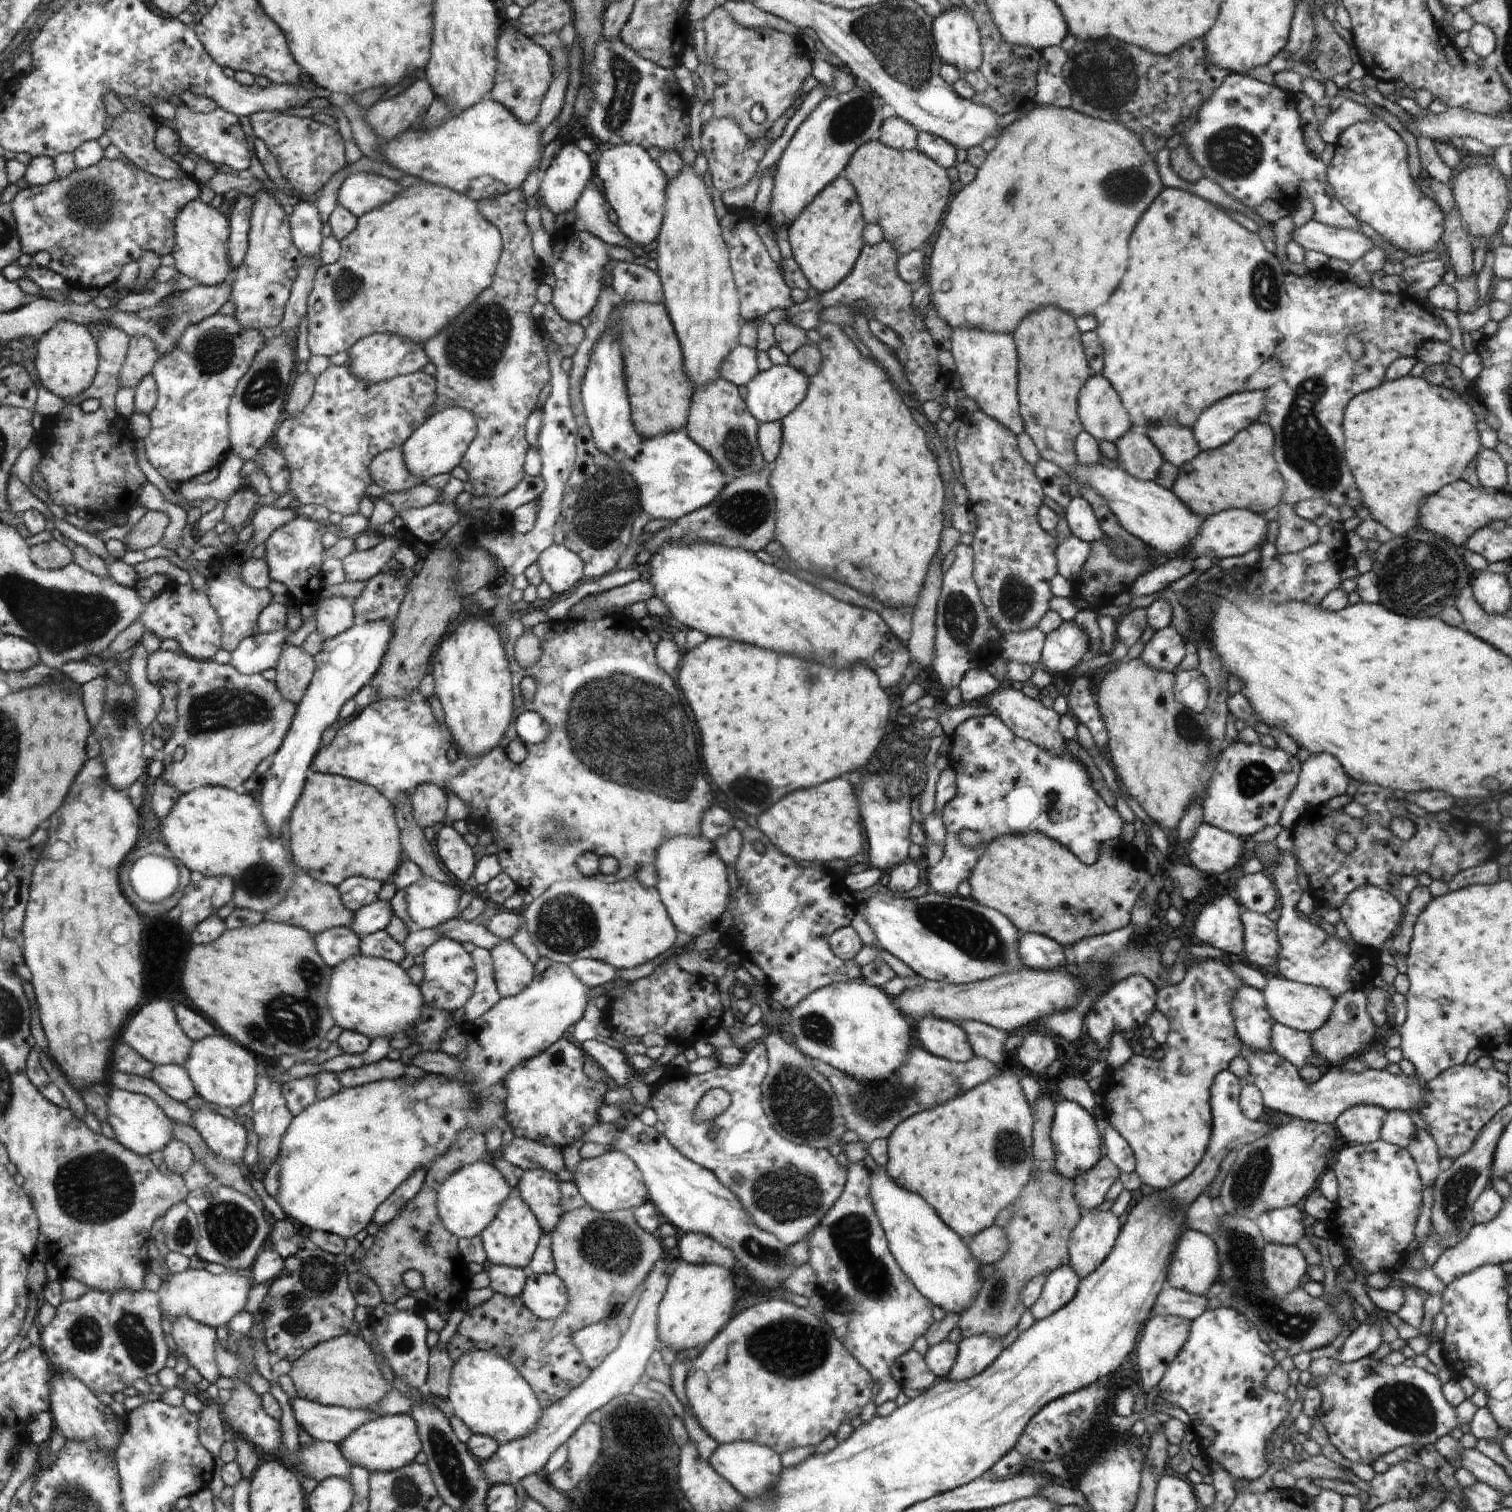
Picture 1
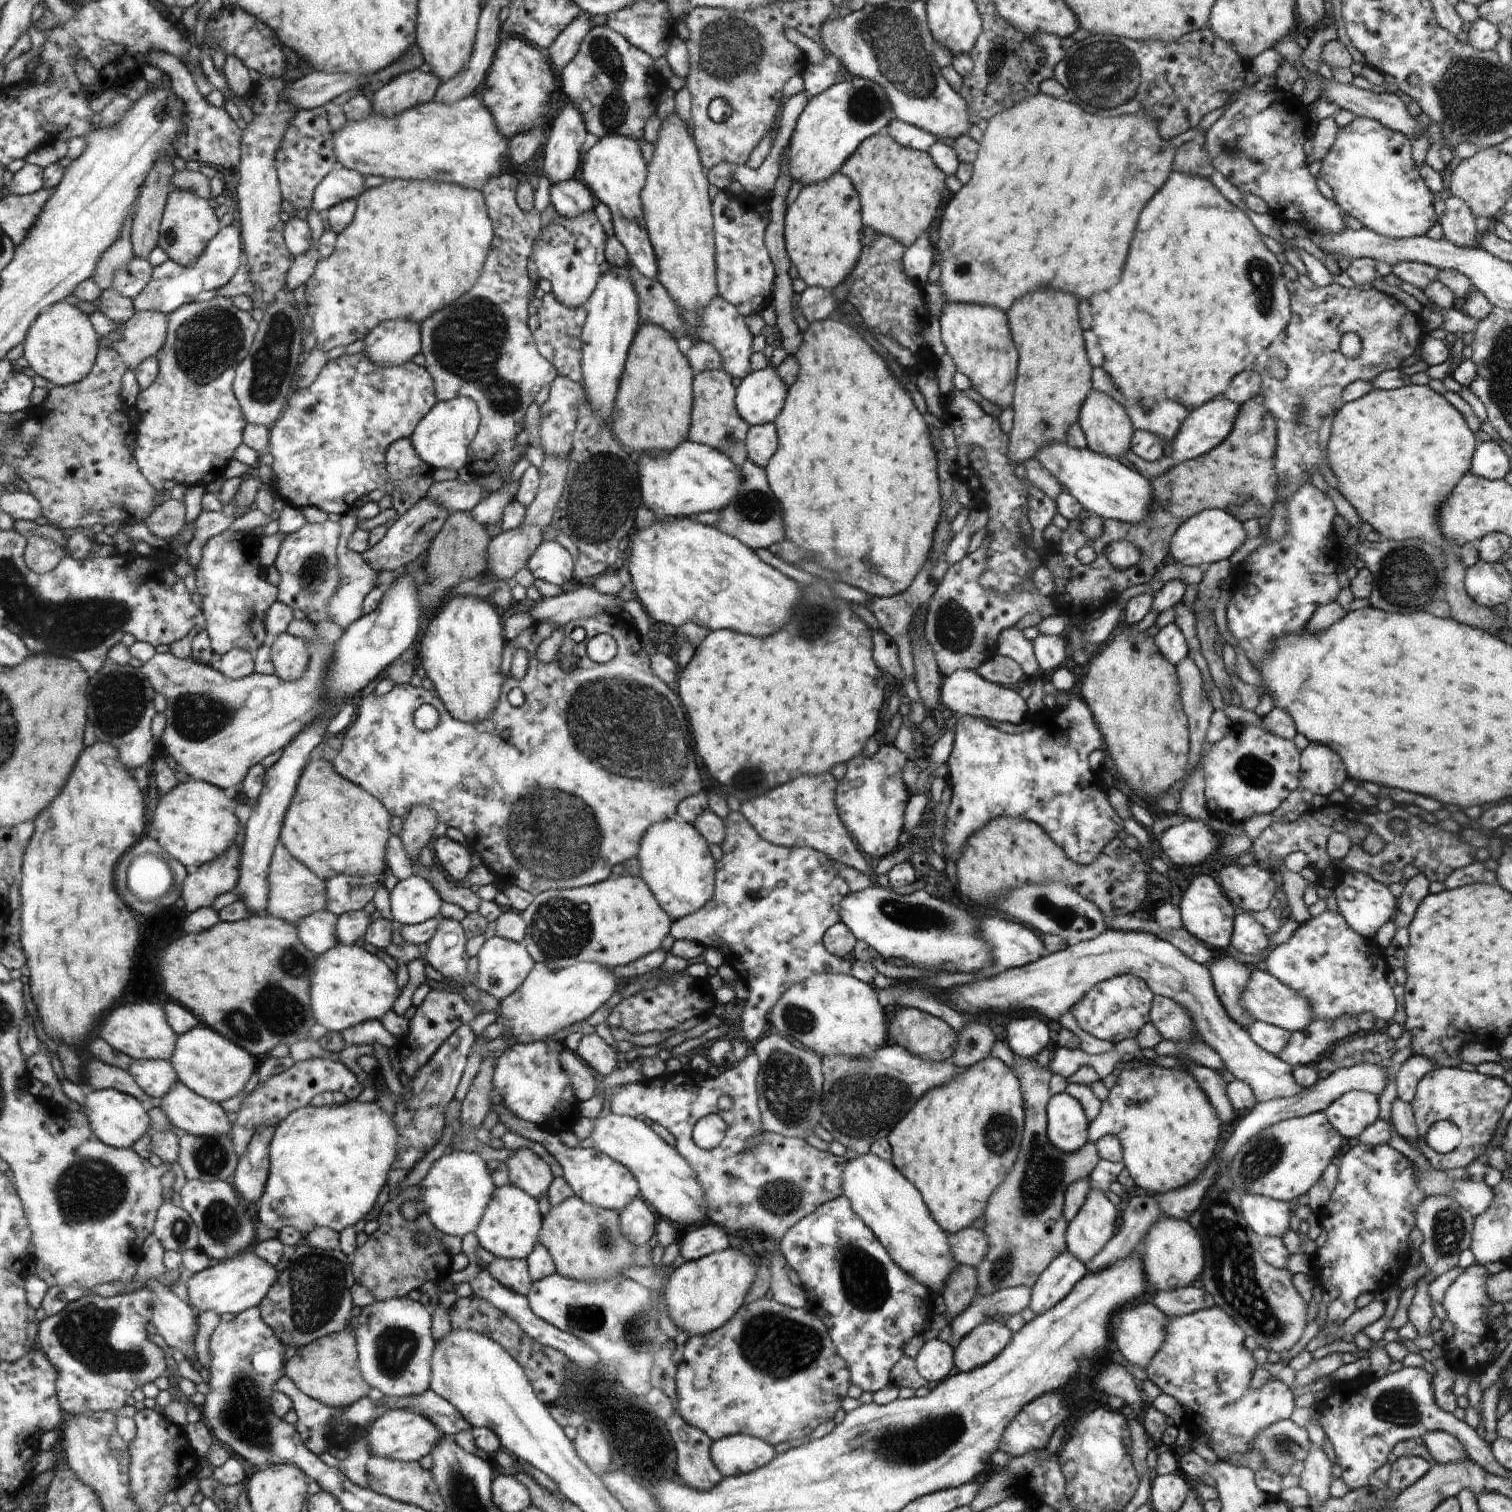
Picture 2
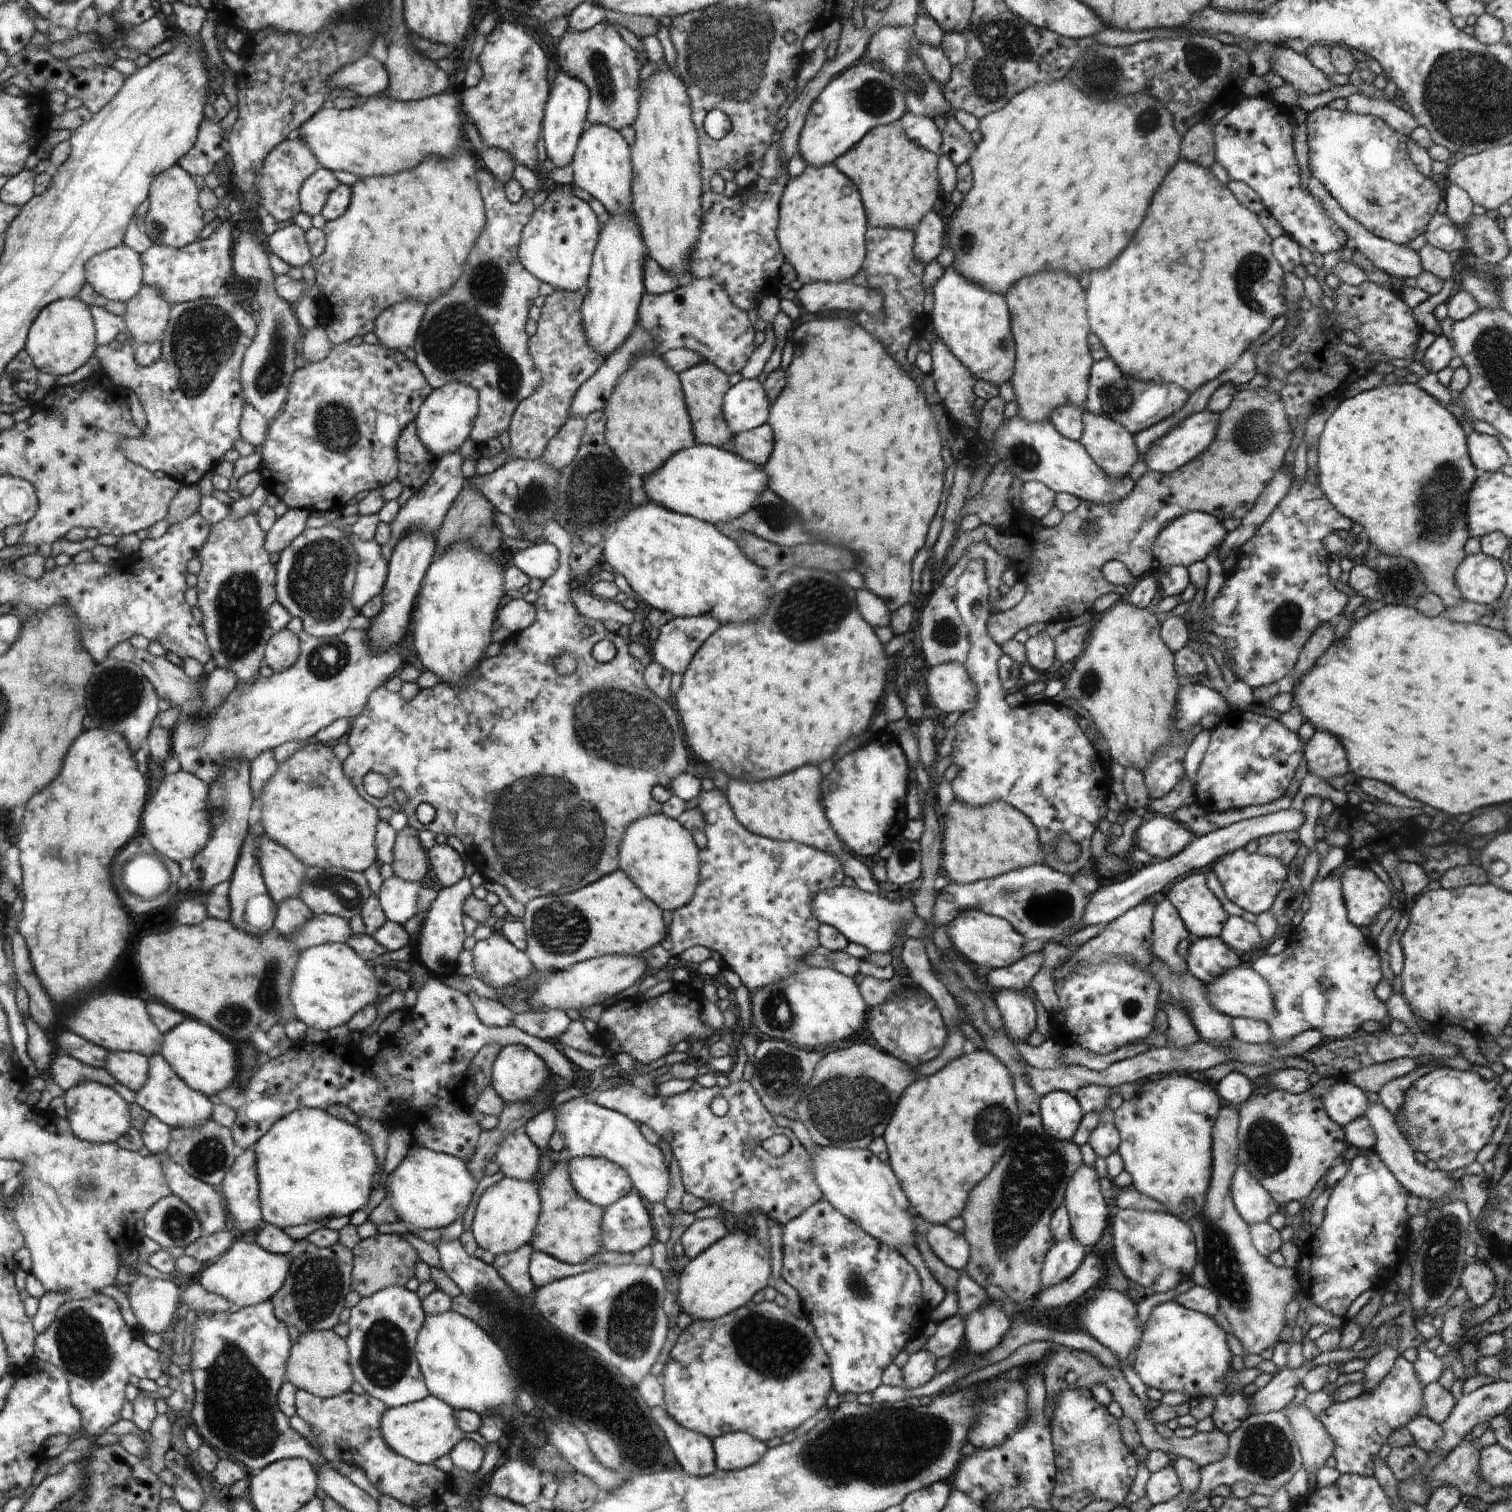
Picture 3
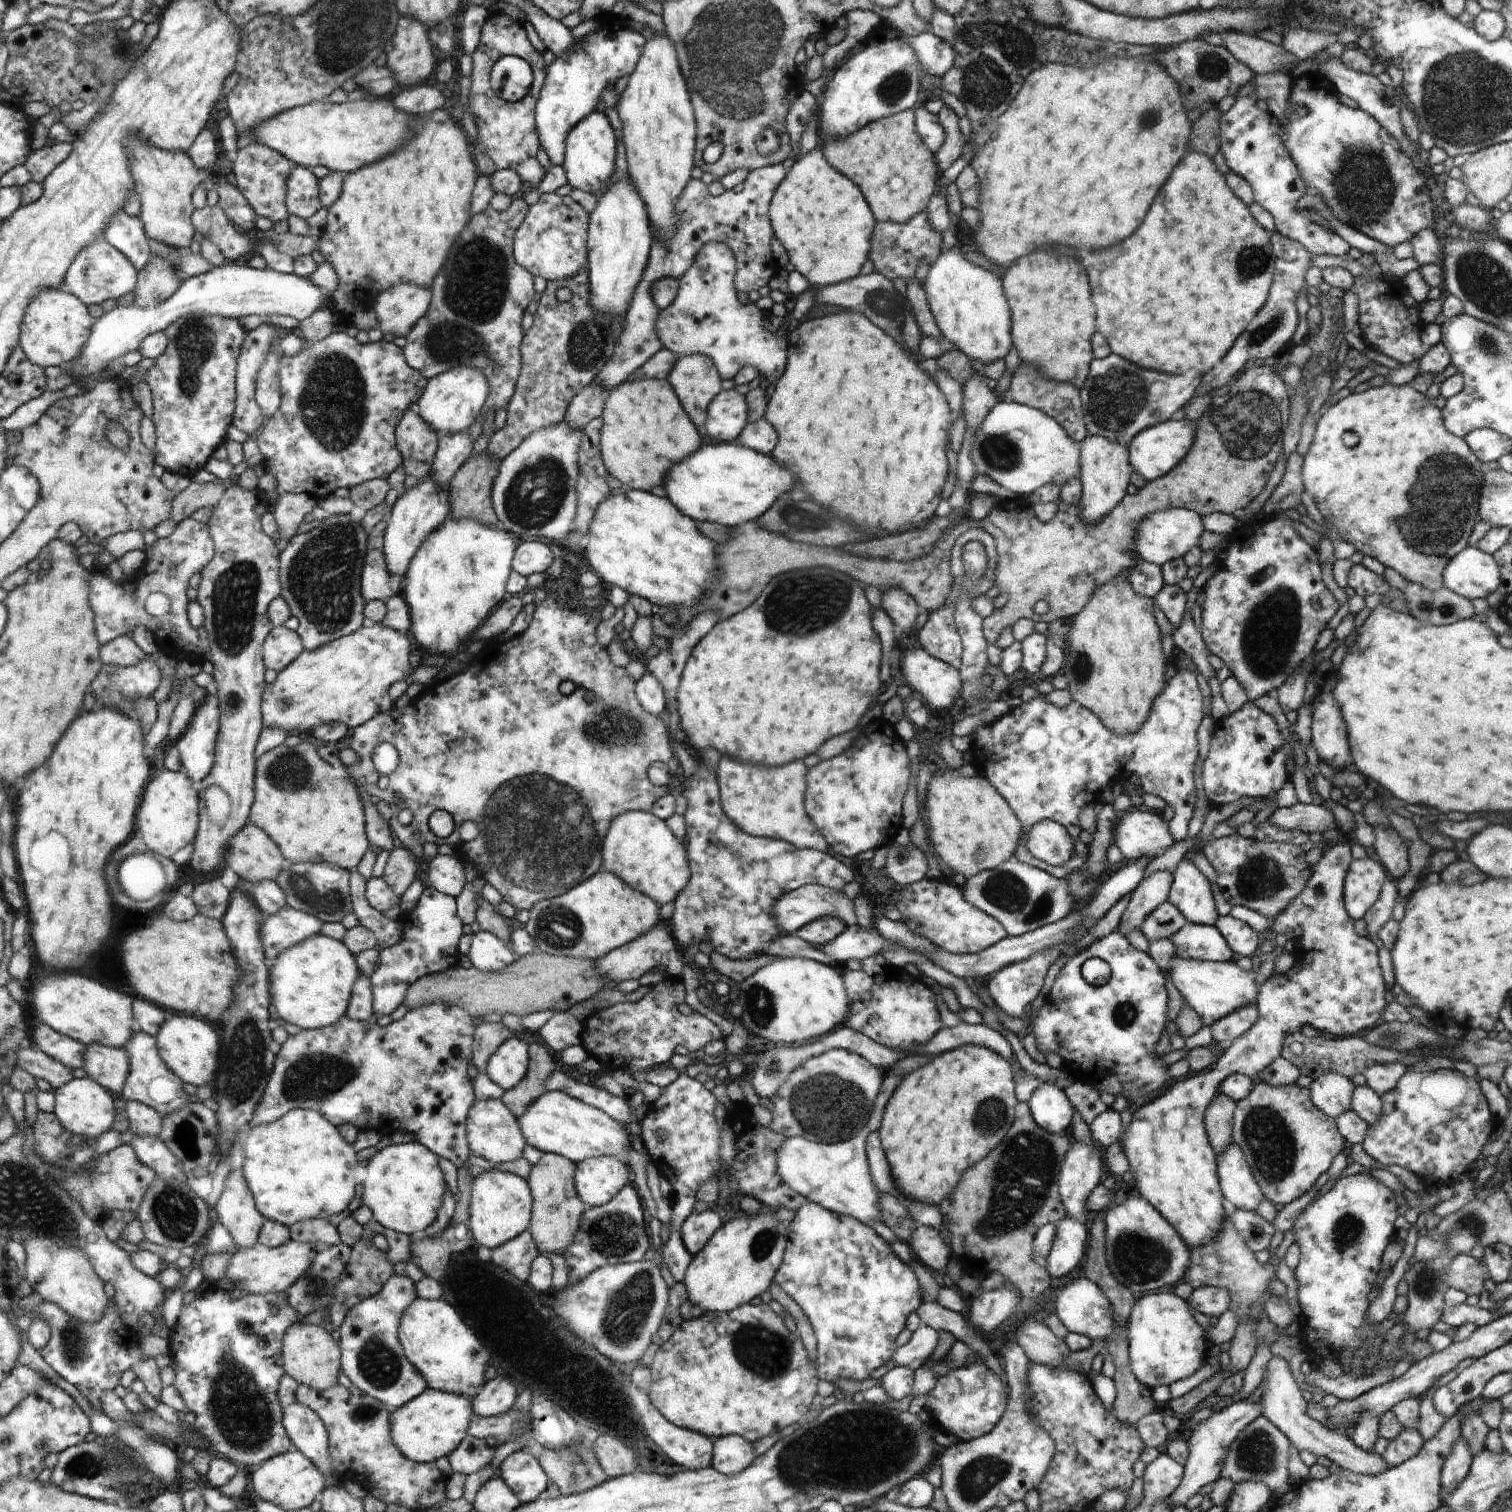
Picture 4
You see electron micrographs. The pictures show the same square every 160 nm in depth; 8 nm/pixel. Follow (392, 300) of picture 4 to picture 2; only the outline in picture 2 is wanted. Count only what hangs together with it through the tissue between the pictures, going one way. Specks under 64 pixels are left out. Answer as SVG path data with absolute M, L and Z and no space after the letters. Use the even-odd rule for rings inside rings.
M409 320L384 321L363 341L362 352L376 365L397 367L412 362L422 352L422 326Z

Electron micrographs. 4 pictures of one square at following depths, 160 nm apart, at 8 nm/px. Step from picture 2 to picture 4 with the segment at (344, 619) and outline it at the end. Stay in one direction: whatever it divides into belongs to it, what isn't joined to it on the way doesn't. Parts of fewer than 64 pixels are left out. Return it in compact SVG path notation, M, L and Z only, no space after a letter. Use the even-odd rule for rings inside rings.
M372 550L368 552L367 563L364 564L364 572L362 573L362 592L368 602L383 601L392 598L396 591L394 576L383 556L383 552Z

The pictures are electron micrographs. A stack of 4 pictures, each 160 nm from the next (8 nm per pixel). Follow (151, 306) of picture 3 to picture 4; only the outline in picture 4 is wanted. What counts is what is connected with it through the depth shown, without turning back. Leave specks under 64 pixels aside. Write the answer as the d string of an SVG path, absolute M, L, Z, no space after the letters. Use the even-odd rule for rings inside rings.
M150 239L151 260L147 268L138 270L138 286L134 301L143 306L158 306L180 287L176 278L176 260L180 249Z

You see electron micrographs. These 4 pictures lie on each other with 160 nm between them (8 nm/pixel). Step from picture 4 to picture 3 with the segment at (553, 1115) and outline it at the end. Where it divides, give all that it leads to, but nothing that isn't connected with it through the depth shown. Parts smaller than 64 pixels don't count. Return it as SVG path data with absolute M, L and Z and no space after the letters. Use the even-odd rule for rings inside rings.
M583 1097L569 1100L557 1107L562 1112L555 1112L555 1125L557 1130L564 1133L565 1146L572 1157L591 1156L602 1157L619 1164L627 1169L632 1184L650 1205L664 1202L670 1190L668 1168L664 1164L664 1152L658 1145L650 1144L636 1122L621 1112L601 1107L599 1104L586 1102Z

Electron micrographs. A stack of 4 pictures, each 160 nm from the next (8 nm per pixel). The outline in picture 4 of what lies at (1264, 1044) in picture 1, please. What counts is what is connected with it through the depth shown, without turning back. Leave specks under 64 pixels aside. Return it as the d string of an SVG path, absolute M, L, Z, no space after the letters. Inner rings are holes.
M1187 922L1170 939L1176 946L1176 955L1180 959L1226 962L1234 958L1232 950L1215 925Z

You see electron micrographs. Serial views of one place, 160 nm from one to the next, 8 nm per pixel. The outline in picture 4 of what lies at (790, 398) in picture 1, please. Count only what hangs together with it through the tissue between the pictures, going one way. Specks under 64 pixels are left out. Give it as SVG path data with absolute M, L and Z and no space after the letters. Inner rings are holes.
M735 389L724 390L712 400L707 414L704 434L716 442L737 442L750 420L750 406L745 395Z

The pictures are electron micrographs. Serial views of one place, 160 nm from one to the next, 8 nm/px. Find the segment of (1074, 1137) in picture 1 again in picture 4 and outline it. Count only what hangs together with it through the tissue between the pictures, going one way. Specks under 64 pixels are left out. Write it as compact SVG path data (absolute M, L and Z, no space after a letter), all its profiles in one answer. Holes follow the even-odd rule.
M1042 1083L1027 1100L1031 1115L1044 1130L1056 1134L1070 1132L1075 1108L1062 1088Z

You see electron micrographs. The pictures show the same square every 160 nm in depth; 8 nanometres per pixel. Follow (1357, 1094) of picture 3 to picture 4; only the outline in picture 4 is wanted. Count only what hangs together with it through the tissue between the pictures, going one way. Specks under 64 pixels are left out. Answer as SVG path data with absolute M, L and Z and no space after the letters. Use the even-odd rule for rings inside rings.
M1326 1072L1314 1079L1308 1090L1314 1106L1334 1120L1351 1109L1354 1084L1342 1074Z

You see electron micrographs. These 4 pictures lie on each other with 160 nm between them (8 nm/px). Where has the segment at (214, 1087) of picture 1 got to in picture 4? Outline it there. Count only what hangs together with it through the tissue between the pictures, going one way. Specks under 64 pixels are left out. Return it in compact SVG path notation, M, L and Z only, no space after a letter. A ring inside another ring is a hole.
M173 1013L172 1018L162 1022L155 1040L159 1046L159 1056L181 1082L198 1087L210 1085L215 1080L222 1044L218 1044L218 1034L204 1019L192 1018L185 1013Z

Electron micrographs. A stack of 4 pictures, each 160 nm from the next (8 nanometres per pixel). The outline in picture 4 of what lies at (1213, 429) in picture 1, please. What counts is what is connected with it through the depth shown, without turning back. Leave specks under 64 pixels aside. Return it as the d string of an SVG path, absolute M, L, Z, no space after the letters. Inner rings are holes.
M1180 419L1158 423L1139 432L1128 446L1131 467L1138 474L1142 474L1147 481L1157 479L1170 472L1187 454L1192 446L1197 431L1197 421Z

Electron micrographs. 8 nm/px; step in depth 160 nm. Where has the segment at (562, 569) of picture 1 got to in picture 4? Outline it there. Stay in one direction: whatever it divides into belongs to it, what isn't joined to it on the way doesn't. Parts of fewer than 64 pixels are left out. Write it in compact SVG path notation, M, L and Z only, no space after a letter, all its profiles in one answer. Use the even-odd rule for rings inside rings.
M521 540L520 552L515 552L515 572L526 578L535 573L544 573L556 560L557 552L557 549L546 546L538 540Z

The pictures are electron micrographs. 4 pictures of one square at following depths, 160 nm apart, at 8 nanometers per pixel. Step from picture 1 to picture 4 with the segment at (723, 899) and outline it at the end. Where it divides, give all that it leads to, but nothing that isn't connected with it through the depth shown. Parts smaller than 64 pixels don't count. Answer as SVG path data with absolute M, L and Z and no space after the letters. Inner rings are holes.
M629 811L624 812L624 815L616 816L604 840L602 858L603 865L600 871L614 873L632 889L646 894L659 904L674 902L691 881L690 862L686 860L686 850L682 840L678 840L664 821L649 811Z

